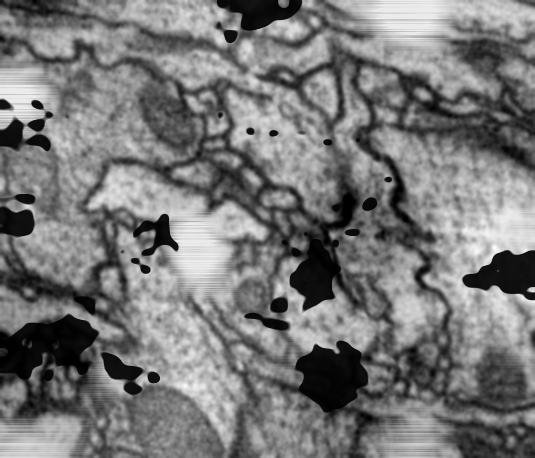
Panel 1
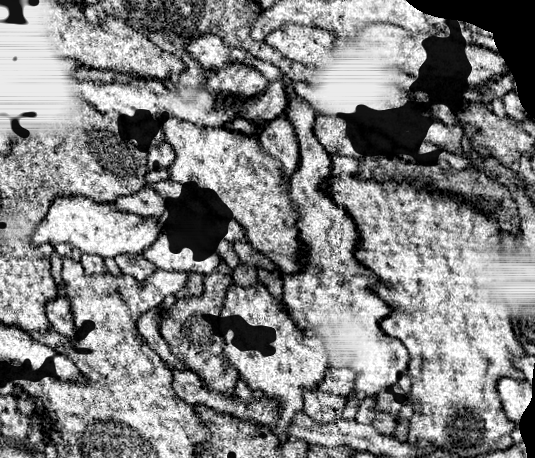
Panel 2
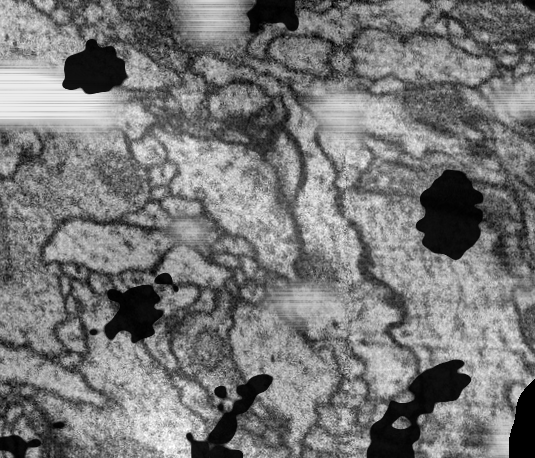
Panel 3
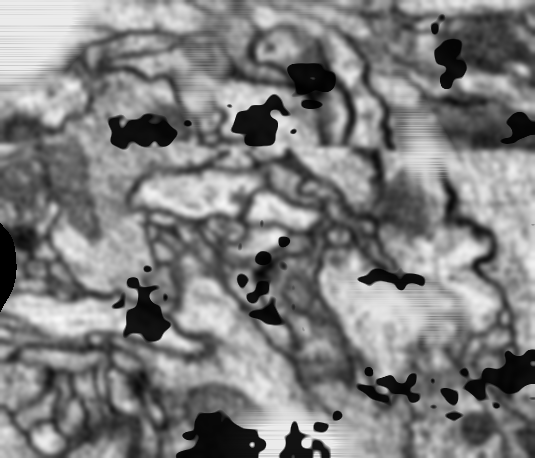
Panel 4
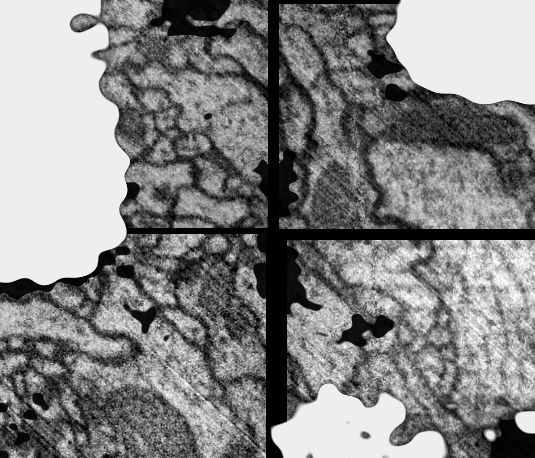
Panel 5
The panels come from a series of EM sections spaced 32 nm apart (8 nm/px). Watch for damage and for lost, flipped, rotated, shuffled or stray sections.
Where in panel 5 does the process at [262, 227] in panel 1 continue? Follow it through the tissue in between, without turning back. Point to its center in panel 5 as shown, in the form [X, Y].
[189, 202]

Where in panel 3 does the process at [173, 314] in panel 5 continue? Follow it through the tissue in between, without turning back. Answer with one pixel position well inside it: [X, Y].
[194, 395]

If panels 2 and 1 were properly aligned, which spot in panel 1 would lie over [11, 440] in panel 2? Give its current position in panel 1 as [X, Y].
[61, 406]

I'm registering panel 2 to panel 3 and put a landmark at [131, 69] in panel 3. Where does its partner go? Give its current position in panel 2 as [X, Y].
[131, 52]

